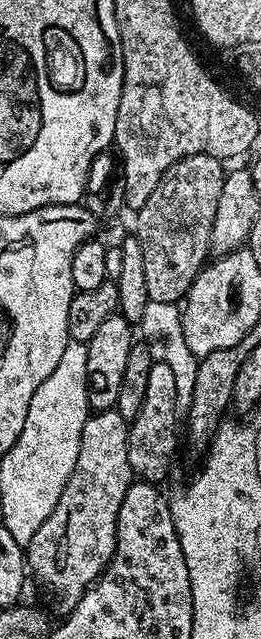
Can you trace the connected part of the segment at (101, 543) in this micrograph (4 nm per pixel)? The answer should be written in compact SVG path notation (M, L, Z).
M114 408L100 410L88 417L81 432L81 448L77 452L77 464L64 481L63 491L57 500L57 508L53 508L45 524L37 528L37 536L33 536L33 540L25 548L28 559L37 557L39 553L51 557L51 566L55 570L43 566L36 572L35 578L51 593L51 598L55 601L55 610L60 616L66 616L75 609L84 592L99 581L99 575L107 569L111 559L115 557L115 532L119 529L121 500L125 500L125 492L133 481L133 471L127 451L128 429L128 419L122 418Z

